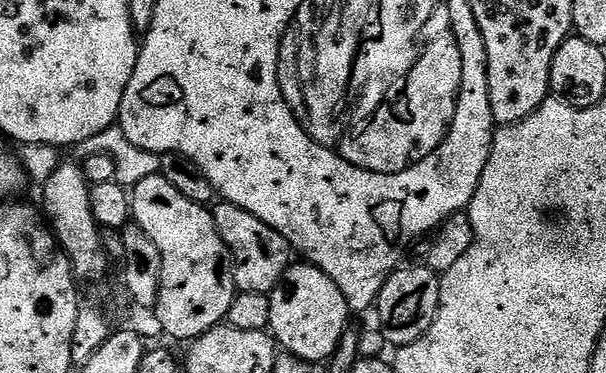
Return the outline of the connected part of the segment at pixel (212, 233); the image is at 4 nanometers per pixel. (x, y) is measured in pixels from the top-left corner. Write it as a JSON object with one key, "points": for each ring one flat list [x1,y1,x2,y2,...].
{"points":[[159,174,142,178,130,189,132,220,158,246,162,258,160,293,154,315,160,328,176,340,191,342,227,321,234,285,226,263,224,243,211,211,190,198,182,198]]}

